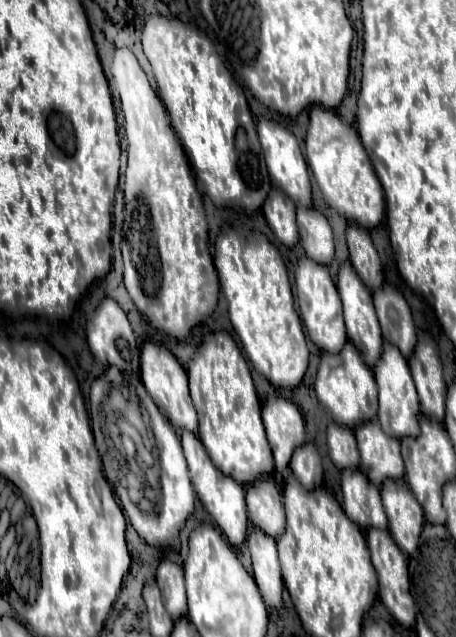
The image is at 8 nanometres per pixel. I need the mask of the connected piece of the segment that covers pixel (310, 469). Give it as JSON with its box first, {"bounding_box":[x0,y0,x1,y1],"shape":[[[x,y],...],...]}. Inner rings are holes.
{"bounding_box":[290,442,324,488],"shape":[[[308,442],[302,448],[294,450],[294,456],[290,460],[290,468],[292,468],[294,476],[298,476],[298,480],[304,488],[316,488],[324,480],[322,460],[320,460],[318,448],[314,442]]]}

